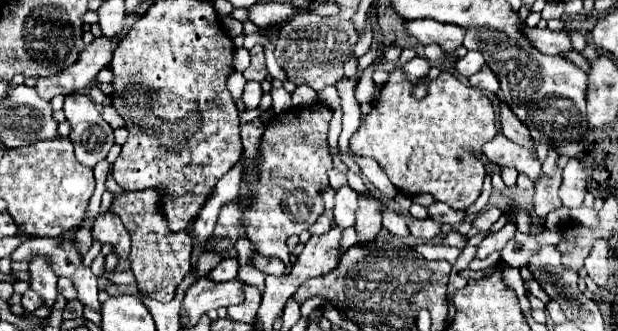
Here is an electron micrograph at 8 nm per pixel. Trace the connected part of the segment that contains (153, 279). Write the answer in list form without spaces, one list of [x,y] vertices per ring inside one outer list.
[[[148,188],[142,192],[120,194],[112,208],[122,218],[126,230],[132,236],[130,248],[130,270],[136,276],[138,290],[158,302],[170,302],[178,284],[190,272],[190,252],[192,240],[188,232],[172,232],[164,216],[164,192],[158,188]]]

